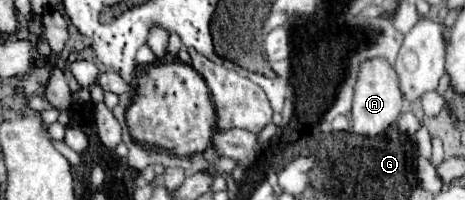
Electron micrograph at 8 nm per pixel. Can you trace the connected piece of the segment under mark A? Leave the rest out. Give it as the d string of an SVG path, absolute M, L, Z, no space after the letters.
M382 59L366 61L358 73L354 107L352 107L352 131L364 137L376 137L398 119L400 107L402 107L402 91L394 69Z

